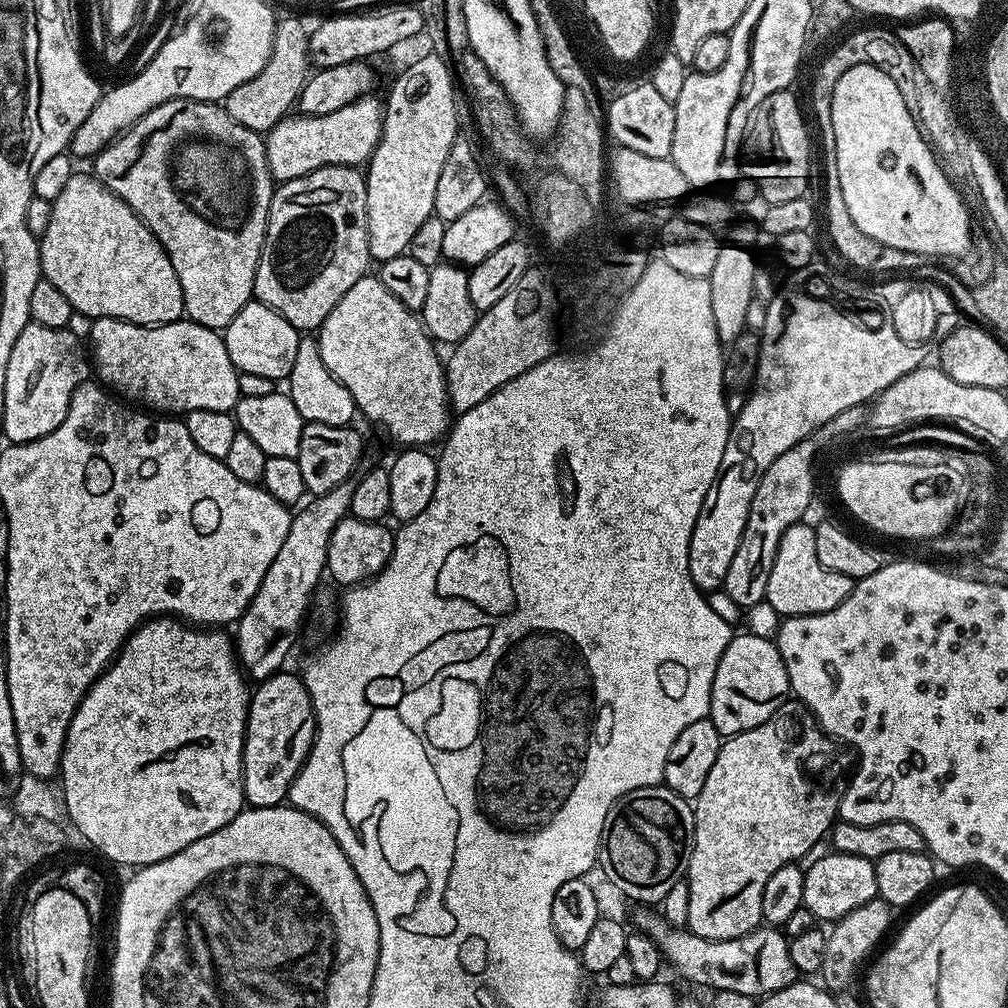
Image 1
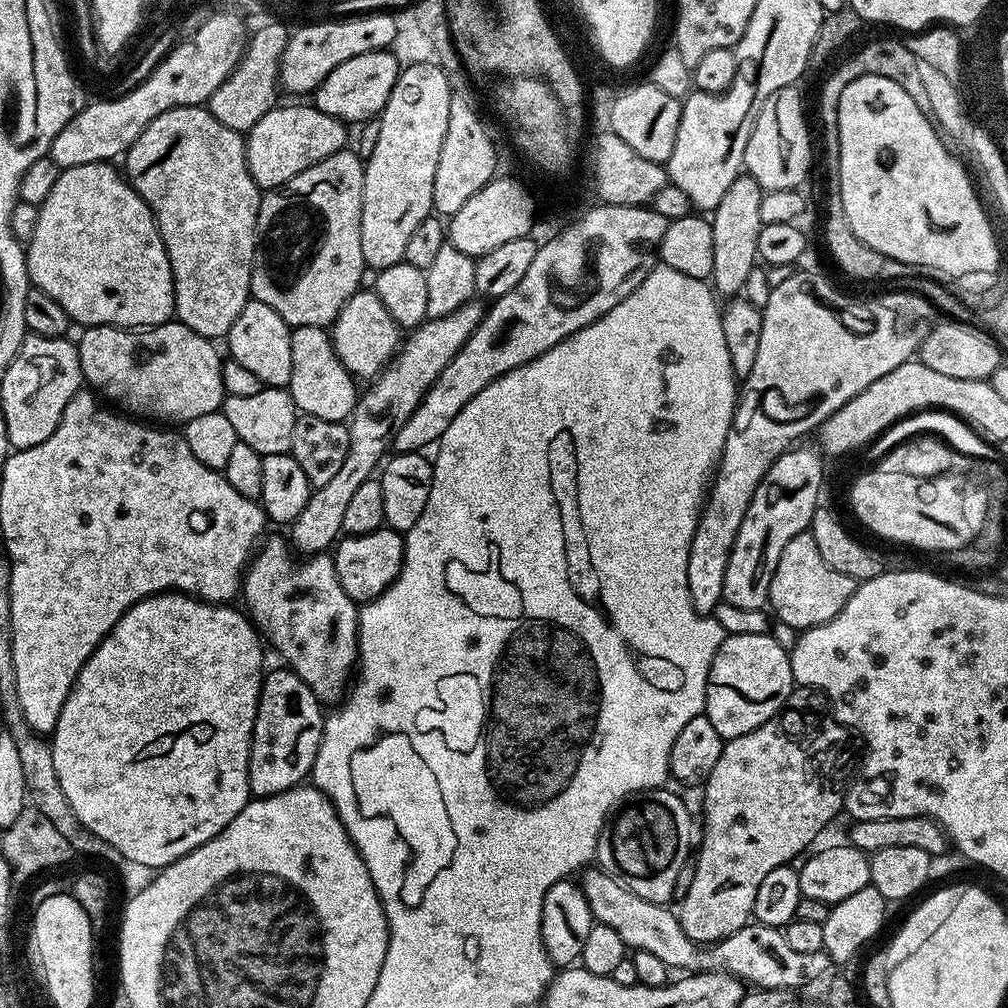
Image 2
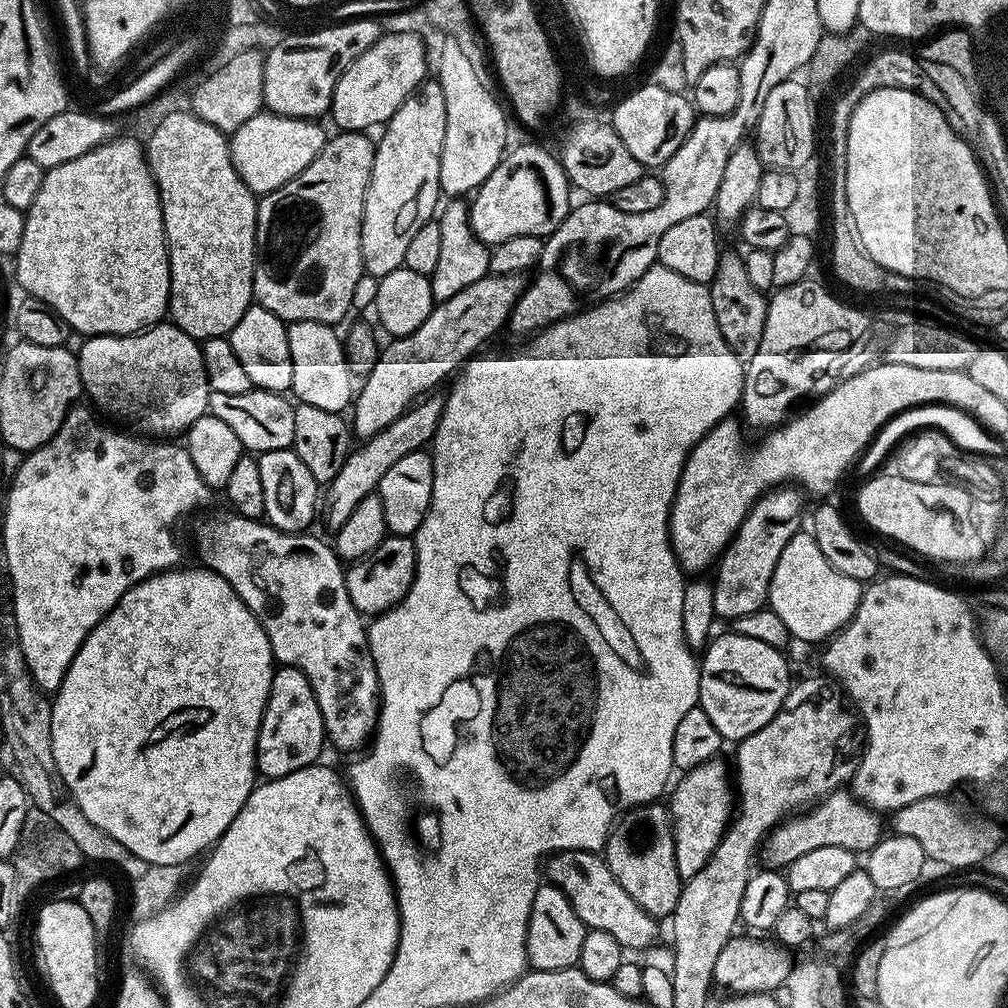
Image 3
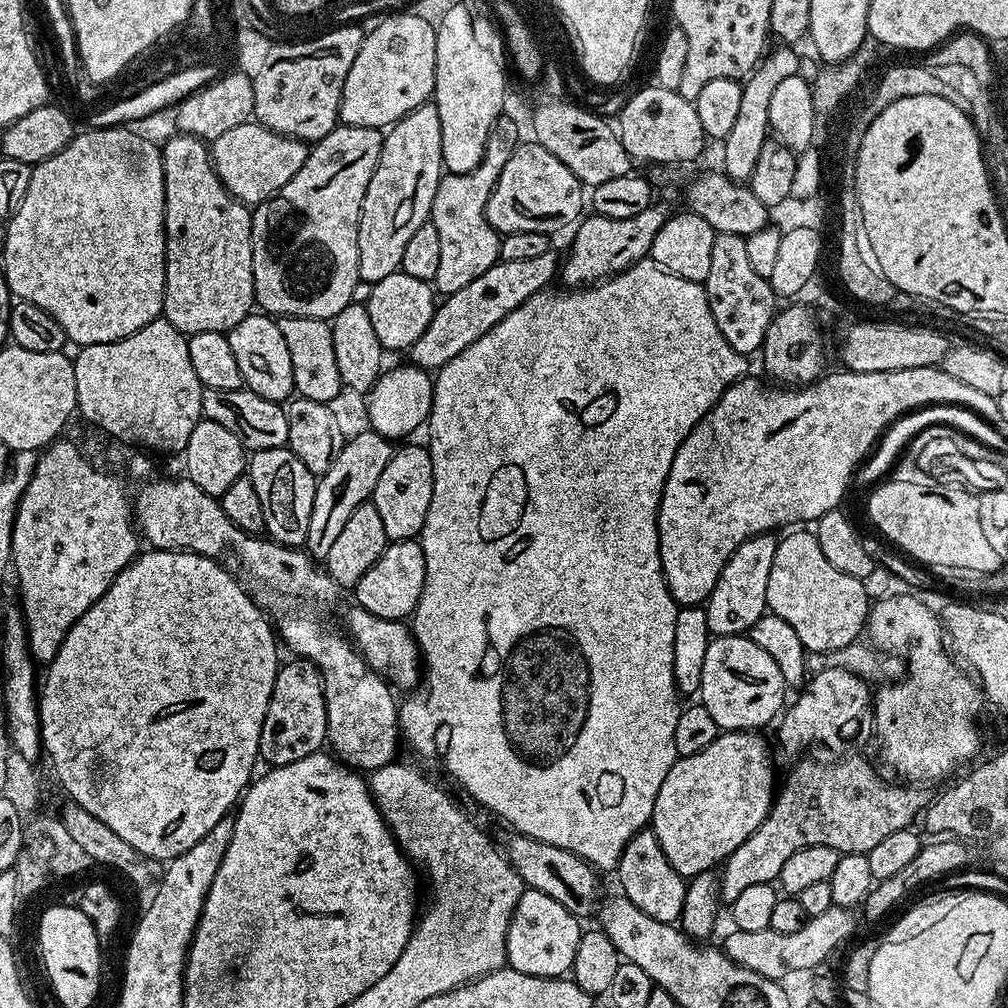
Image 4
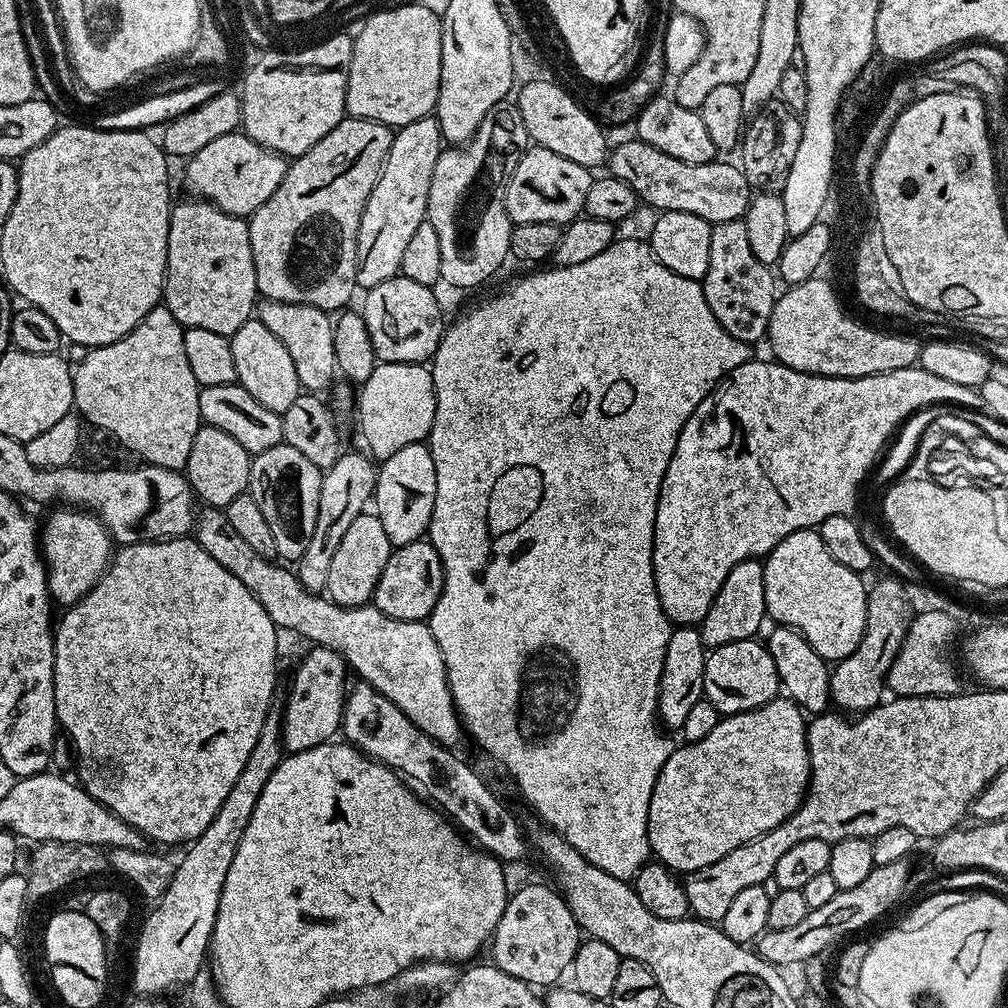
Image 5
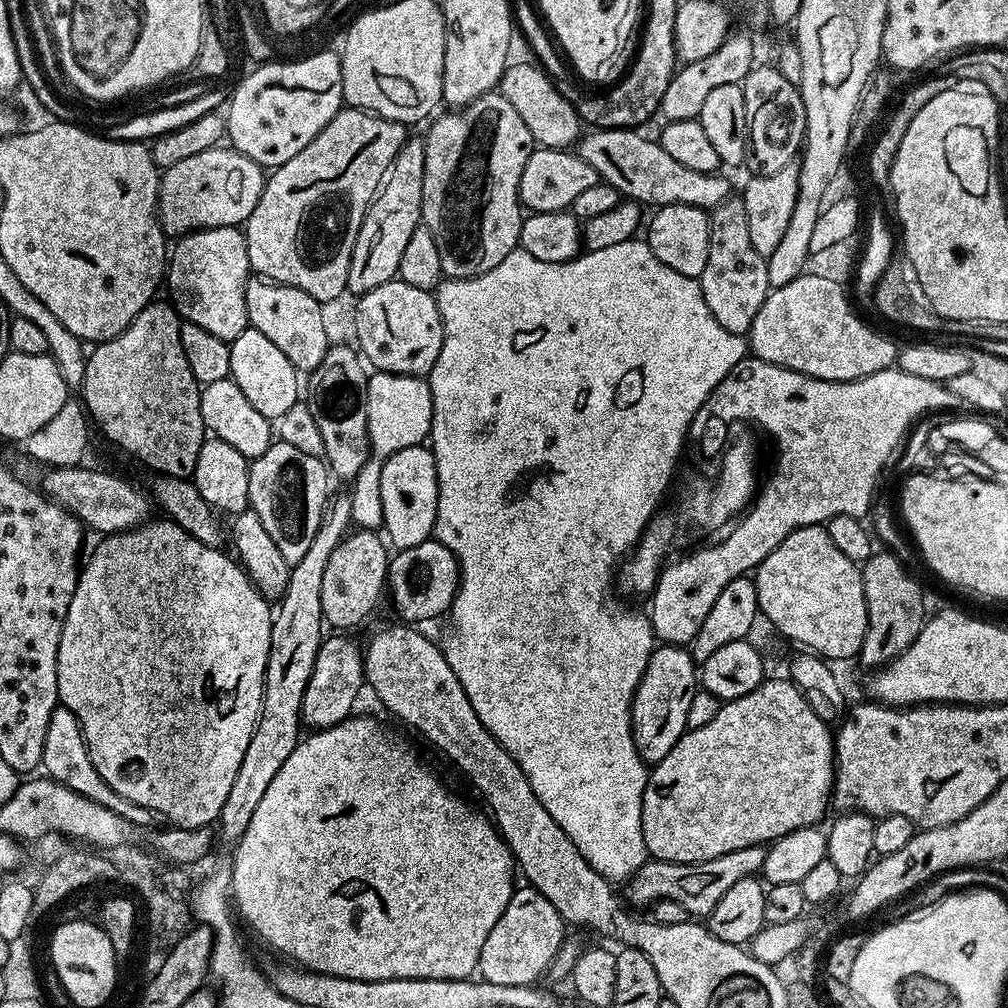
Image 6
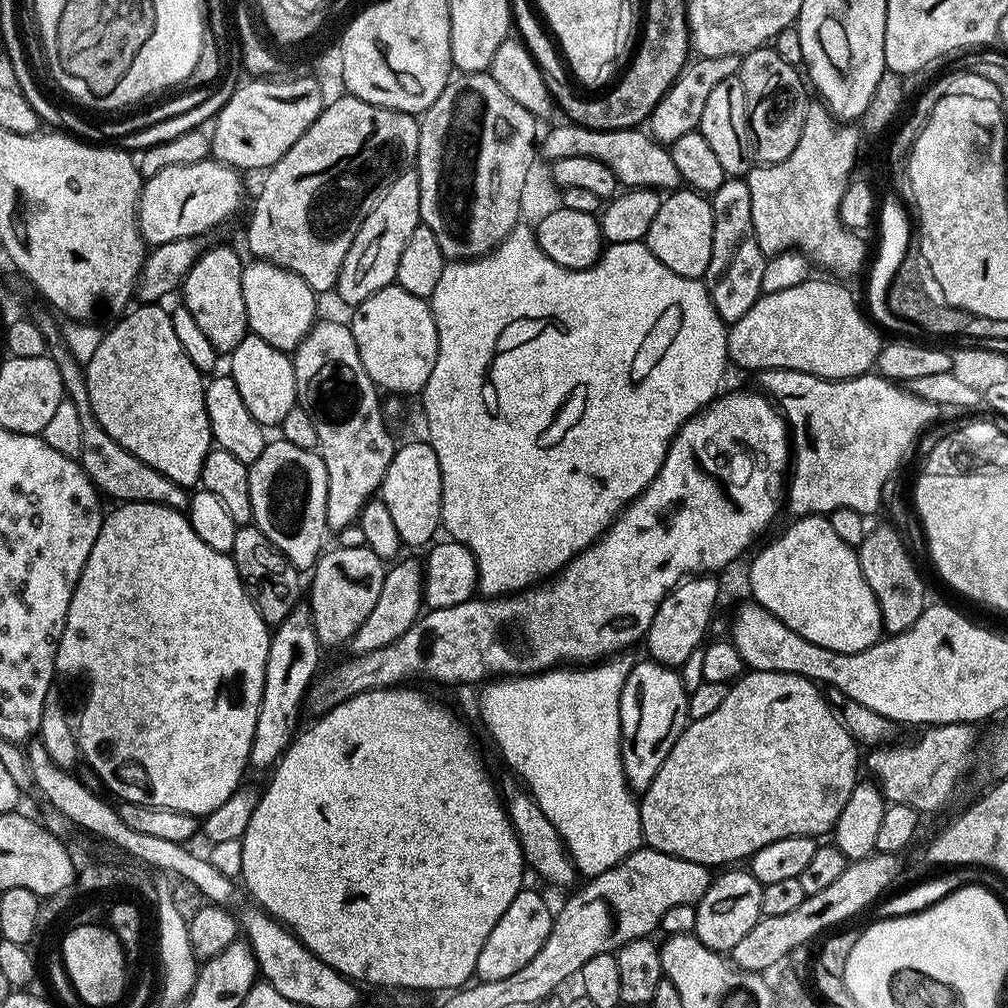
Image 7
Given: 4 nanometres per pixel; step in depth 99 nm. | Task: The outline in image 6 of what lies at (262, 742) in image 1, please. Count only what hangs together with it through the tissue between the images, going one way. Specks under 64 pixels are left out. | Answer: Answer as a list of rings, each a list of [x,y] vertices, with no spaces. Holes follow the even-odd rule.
[[[348,634],[325,635],[320,641],[320,649],[314,658],[314,670],[310,682],[306,682],[306,694],[302,698],[301,721],[309,724],[309,729],[319,730],[340,724],[353,715],[356,699],[360,691],[365,691],[364,654],[361,645],[356,645]]]

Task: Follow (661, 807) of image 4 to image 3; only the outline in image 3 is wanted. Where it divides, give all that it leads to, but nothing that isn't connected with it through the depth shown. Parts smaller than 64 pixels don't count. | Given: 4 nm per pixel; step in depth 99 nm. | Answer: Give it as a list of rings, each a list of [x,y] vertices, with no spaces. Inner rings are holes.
[[[723,759],[708,760],[702,766],[683,773],[671,789],[672,801],[667,801],[668,814],[672,818],[674,834],[674,862],[681,881],[694,878],[702,866],[714,854],[718,842],[724,837],[734,816],[734,788],[730,783],[730,768],[723,764]]]

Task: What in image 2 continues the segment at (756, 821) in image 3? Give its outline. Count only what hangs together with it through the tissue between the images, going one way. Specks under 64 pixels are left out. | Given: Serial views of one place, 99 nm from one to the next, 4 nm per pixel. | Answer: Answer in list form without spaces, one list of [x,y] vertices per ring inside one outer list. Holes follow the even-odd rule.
[[[797,687],[788,697],[788,703],[775,716],[762,722],[758,730],[750,730],[750,734],[725,743],[718,762],[714,762],[714,770],[710,770],[702,785],[704,837],[701,840],[699,837],[692,881],[678,907],[680,925],[690,939],[699,945],[715,944],[745,928],[753,919],[754,894],[758,894],[758,886],[762,886],[766,874],[783,864],[791,865],[799,852],[807,853],[816,835],[842,812],[854,776],[852,736],[849,729],[826,714],[826,700],[821,693]]]

